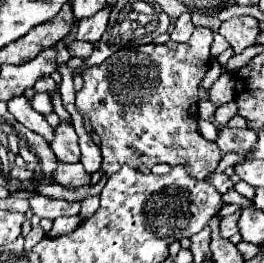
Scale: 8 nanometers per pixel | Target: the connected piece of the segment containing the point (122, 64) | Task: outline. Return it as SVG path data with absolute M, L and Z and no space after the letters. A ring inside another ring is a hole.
M196 27L196 31L186 43L168 41L164 45L148 43L140 47L126 47L124 51L108 57L102 65L88 67L82 73L84 87L76 93L76 109L82 117L90 121L94 133L100 137L102 169L108 177L120 171L122 165L130 165L132 169L152 169L156 163L182 163L188 165L196 179L204 179L204 175L208 175L208 171L218 165L218 145L206 141L198 131L198 85L210 69L210 45L212 31L208 27Z

